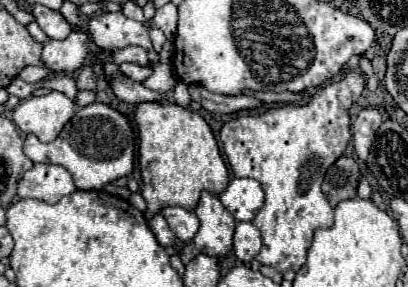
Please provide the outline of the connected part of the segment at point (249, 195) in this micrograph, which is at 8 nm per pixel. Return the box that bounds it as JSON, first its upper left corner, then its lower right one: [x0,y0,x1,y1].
[219,178,263,220]

